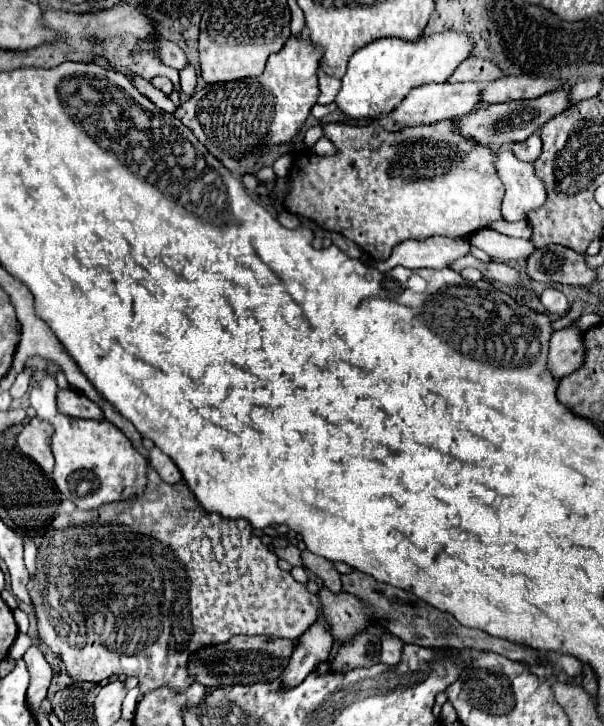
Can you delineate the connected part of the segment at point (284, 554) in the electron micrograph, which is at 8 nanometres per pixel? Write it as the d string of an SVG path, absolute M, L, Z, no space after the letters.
M288 544L285 548L277 548L275 554L283 560L287 560L291 566L303 566L301 564L301 554L299 554L299 548L293 544Z

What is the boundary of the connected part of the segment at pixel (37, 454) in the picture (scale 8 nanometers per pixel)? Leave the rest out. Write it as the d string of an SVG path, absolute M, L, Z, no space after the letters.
M33 418L19 434L17 446L29 458L33 458L43 472L49 476L53 472L53 454L51 454L51 426L43 420Z

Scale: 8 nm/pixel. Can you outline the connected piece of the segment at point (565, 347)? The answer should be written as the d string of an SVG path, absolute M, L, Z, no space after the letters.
M575 326L553 332L549 340L547 370L557 376L567 376L583 364L583 338Z

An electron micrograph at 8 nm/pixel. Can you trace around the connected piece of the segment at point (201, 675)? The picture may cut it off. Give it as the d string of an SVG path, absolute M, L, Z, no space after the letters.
M233 636L229 642L203 646L189 654L187 674L203 684L213 688L223 688L231 684L255 684L255 682L269 682L275 680L281 670L287 666L293 654L291 640L271 638L271 636Z

